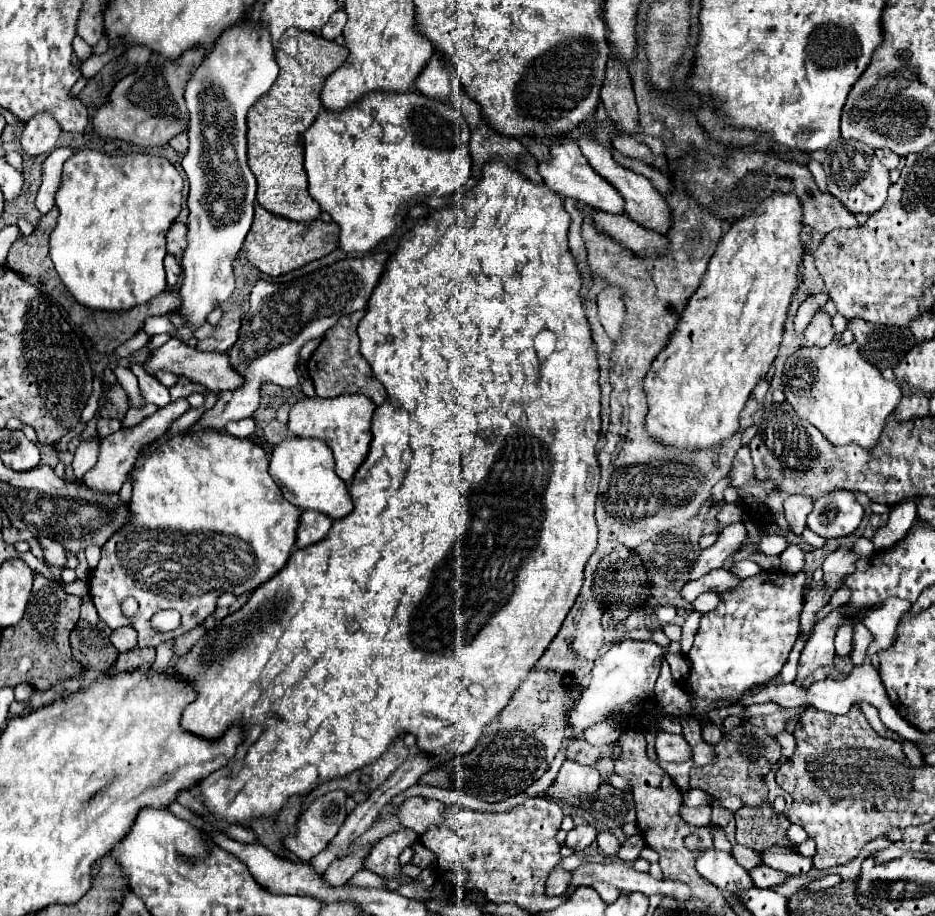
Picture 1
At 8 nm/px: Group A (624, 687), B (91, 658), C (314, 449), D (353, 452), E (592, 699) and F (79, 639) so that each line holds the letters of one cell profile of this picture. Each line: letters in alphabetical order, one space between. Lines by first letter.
A E
B F
C
D

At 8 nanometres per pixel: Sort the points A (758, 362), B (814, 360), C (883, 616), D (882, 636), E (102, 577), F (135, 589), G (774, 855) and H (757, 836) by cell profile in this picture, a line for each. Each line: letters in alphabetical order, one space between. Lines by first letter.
A
B
C D
E F
G
H

